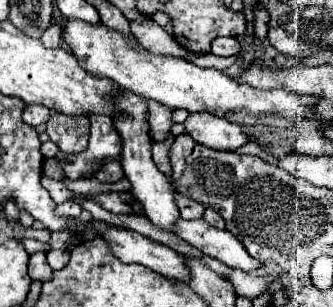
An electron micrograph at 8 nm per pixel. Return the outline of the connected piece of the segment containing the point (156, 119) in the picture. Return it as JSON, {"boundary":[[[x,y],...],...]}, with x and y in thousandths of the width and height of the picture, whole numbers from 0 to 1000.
{"boundary":[[[444,326],[444,404],[450,404],[450,443],[468,456],[468,463],[492,463],[511,450],[505,423],[517,410],[517,352],[505,345],[486,345],[462,326]]]}

